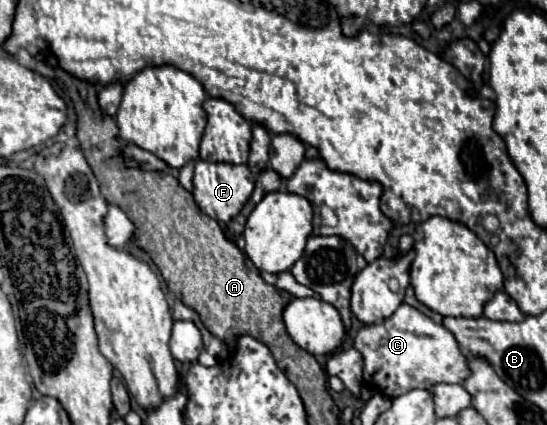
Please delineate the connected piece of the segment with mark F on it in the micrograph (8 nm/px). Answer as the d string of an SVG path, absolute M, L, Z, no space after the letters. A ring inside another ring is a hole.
M197 160L195 162L193 186L195 186L193 196L195 196L195 202L201 208L201 212L205 212L207 216L215 218L217 222L229 222L231 218L235 218L239 214L239 210L249 200L249 196L253 192L253 186L255 186L255 178L251 174L251 170L247 168L247 164L215 163Z

